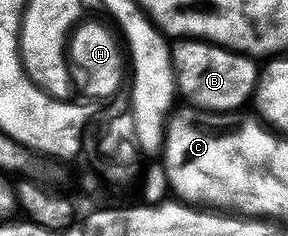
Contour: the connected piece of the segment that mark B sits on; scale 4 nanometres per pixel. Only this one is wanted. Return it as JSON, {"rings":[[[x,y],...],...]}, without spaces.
{"rings":[[[186,39],[172,48],[173,76],[177,79],[180,98],[186,99],[194,111],[212,111],[215,115],[237,113],[245,102],[257,94],[259,78],[258,60],[248,55],[238,55],[218,47],[216,43],[207,43],[199,39]]]}

